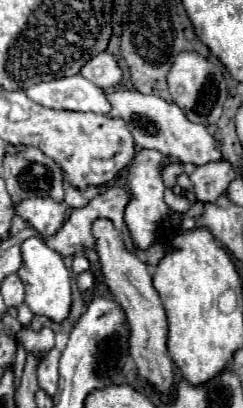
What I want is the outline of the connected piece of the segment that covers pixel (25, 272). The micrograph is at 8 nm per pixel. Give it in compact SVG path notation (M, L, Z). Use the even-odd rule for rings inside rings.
M32 237L22 243L22 267L18 269L18 275L22 277L26 285L26 299L24 303L32 309L34 315L44 315L54 323L62 323L72 305L72 289L70 289L70 273L60 257L60 253L52 251L42 239Z

